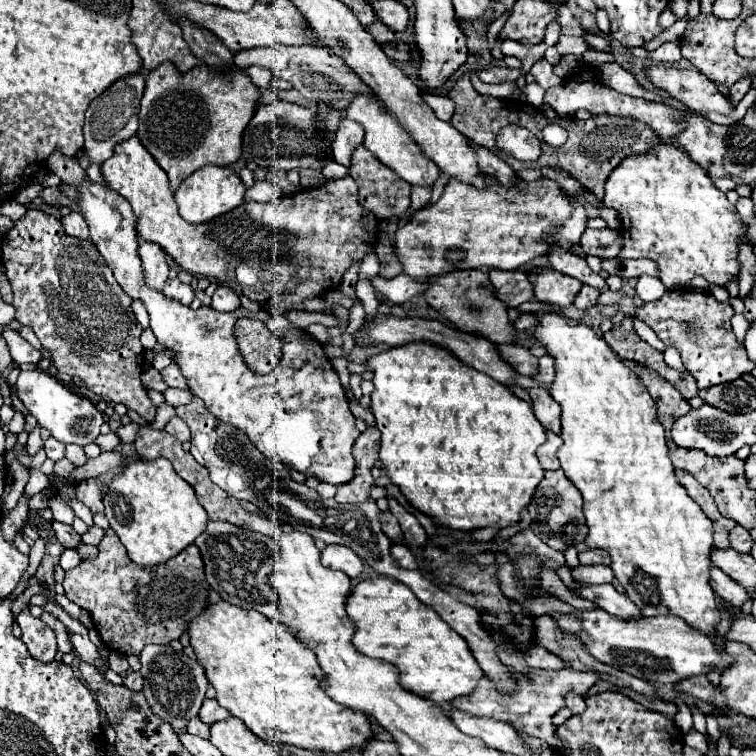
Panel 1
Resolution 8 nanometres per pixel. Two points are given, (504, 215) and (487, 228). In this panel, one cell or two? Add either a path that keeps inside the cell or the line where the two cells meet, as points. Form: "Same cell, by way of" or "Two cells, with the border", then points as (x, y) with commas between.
Same cell, by way of (496, 221)

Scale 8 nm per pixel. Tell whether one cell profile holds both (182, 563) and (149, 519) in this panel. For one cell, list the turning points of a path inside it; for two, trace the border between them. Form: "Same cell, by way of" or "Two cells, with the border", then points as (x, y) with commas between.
Two cells, with the border (111, 528), (124, 544), (128, 557), (136, 565), (145, 568), (152, 568), (172, 560), (172, 557), (176, 557), (188, 545), (194, 543)

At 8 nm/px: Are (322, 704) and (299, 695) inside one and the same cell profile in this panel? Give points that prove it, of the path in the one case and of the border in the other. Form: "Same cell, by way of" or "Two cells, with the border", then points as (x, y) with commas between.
Same cell, by way of (311, 701)

